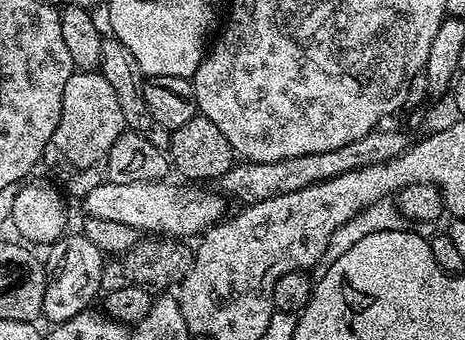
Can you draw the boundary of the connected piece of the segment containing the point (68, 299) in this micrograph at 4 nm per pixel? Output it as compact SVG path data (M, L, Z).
M80 232L66 233L54 242L51 251L55 257L61 258L61 267L58 268L54 278L52 275L48 279L41 314L49 324L56 324L71 320L71 316L81 314L94 305L93 297L97 293L100 295L103 290L103 266L107 258L99 248L95 248L95 244L91 244L91 240L87 240L85 234Z

